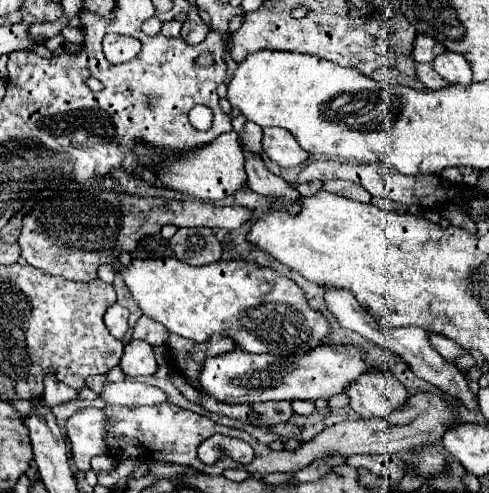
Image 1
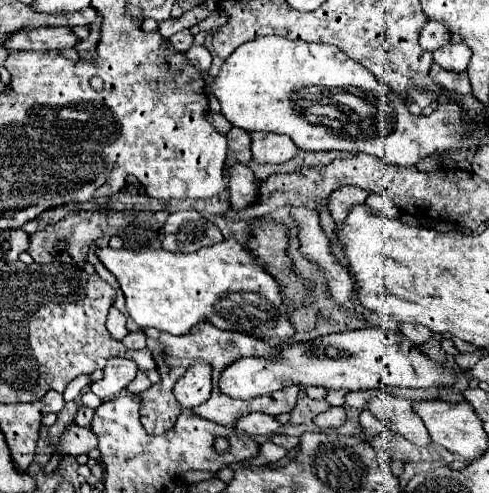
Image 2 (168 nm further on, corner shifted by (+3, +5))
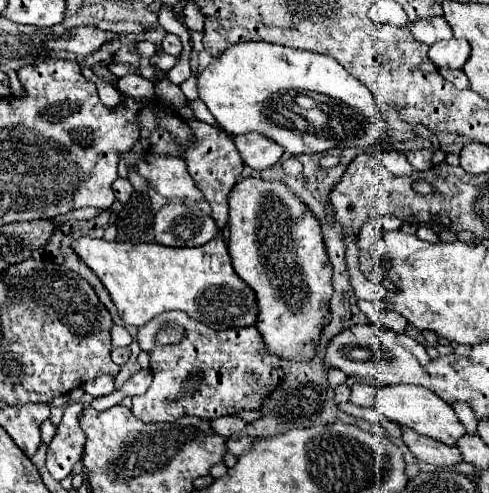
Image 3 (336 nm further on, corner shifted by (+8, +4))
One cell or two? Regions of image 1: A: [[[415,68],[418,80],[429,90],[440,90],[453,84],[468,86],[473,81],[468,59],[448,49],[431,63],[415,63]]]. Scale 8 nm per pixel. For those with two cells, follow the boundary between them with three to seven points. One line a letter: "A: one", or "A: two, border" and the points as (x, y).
A: two, border (431, 62), (431, 65), (451, 84)

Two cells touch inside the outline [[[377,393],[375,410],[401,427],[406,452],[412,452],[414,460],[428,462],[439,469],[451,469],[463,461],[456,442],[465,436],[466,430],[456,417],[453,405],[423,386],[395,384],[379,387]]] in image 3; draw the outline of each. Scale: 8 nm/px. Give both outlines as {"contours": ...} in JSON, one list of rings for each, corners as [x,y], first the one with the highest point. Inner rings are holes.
{"contours":[[[[395,384],[378,388],[375,401],[375,410],[390,422],[395,422],[400,427],[408,427],[421,436],[428,436],[447,446],[457,446],[457,440],[465,436],[466,430],[458,417],[456,417],[453,405],[448,404],[438,394],[423,386]]],[[[401,427],[401,439],[406,445],[406,452],[414,454],[414,460],[428,462],[439,469],[451,469],[463,461],[457,446],[450,447],[442,442],[421,436],[408,427]]]]}

